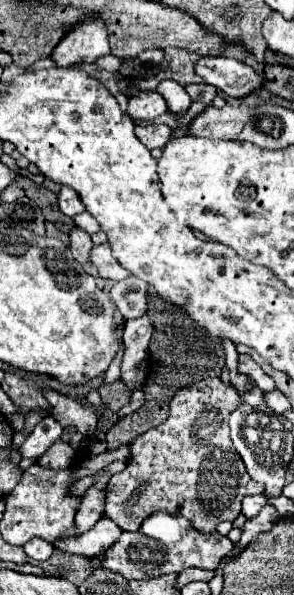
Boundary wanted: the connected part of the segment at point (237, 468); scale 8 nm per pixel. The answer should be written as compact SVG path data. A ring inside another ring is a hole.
M207 378L197 382L191 388L179 390L171 400L171 412L165 424L147 430L131 444L131 456L127 460L127 468L119 474L113 474L113 478L107 484L107 504L105 504L105 516L111 518L119 528L127 532L135 532L143 520L155 512L169 512L177 516L185 516L193 522L197 530L213 532L217 524L225 520L235 520L241 514L241 500L247 494L263 494L263 488L253 482L245 470L245 464L241 456L235 452L233 442L229 438L229 416L233 410L237 410L243 404L241 394L233 384L225 384L221 378ZM149 480L145 490L139 494L139 502L133 508L125 508L125 502L131 498L133 490L143 482Z

